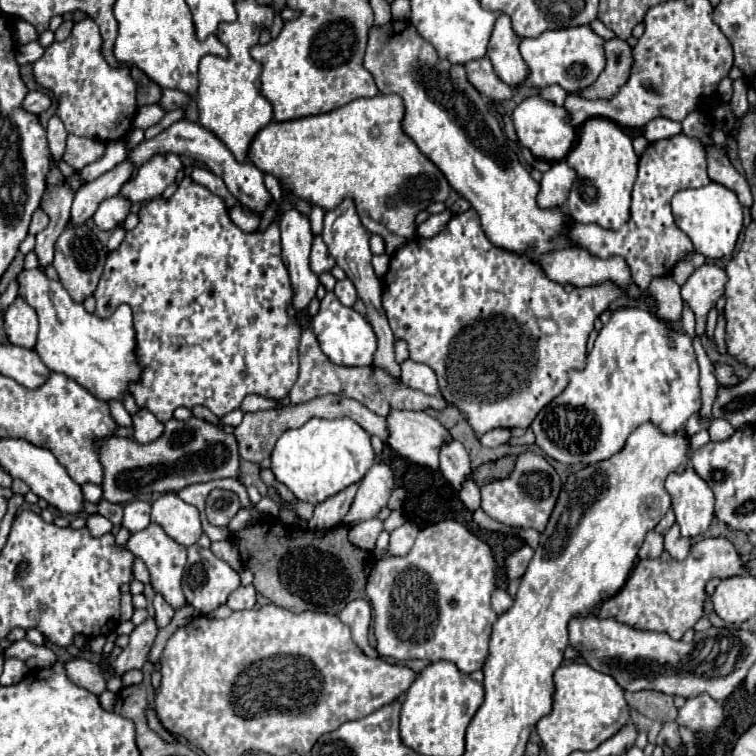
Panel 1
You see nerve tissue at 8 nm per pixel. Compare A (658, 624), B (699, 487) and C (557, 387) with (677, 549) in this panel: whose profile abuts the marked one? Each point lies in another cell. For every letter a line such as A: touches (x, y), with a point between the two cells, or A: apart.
A: touches (676, 558)
B: touches (681, 533)
C: apart

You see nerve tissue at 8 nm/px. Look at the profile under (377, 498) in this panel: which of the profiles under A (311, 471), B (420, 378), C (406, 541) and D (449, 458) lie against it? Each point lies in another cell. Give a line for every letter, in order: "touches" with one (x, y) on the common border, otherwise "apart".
A: touches (368, 470)
B: apart
C: apart
D: apart

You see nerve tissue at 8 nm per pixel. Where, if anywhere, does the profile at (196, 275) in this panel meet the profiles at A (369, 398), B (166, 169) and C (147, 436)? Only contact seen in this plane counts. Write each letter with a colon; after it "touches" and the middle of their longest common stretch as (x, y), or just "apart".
A: touches (298, 364)
B: touches (150, 200)
C: touches (153, 414)

